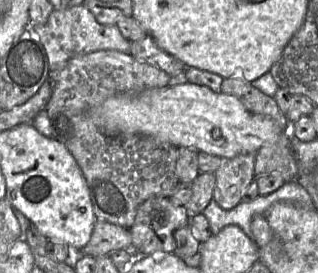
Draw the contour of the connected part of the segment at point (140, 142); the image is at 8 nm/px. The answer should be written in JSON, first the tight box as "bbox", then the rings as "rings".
{"bbox":[45,50,180,229],"rings":[[[99,50],[70,59],[59,71],[50,71],[52,94],[45,106],[54,131],[54,139],[62,143],[77,161],[88,186],[93,210],[98,220],[129,229],[135,220],[138,207],[152,197],[170,198],[180,183],[176,173],[179,148],[156,137],[142,134],[106,135],[90,119],[90,109],[107,98],[123,93],[168,86],[169,77],[164,70],[117,50]]]}

